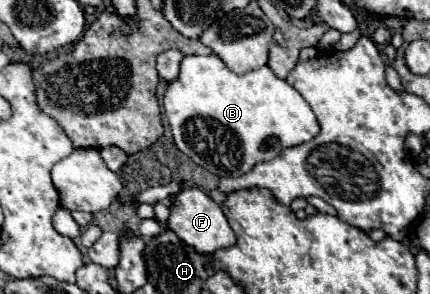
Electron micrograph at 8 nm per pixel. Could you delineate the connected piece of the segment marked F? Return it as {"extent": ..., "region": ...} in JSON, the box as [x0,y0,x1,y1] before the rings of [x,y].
{"extent":[168,188,236,254],"region":[[[184,188],[170,206],[168,228],[174,230],[182,242],[192,246],[198,254],[214,254],[220,248],[230,248],[236,244],[236,236],[222,212],[222,208],[202,190],[198,188]]]}

